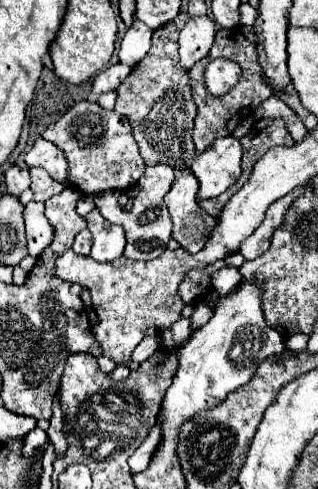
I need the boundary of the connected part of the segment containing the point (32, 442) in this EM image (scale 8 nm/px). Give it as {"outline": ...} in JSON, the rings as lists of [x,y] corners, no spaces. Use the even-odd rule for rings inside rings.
{"outline":[[[35,427],[31,433],[27,433],[27,443],[23,445],[23,455],[25,455],[25,457],[31,457],[33,451],[35,451],[37,447],[45,445],[47,441],[49,441],[49,439],[47,439],[45,431],[39,429],[39,427]]]}

